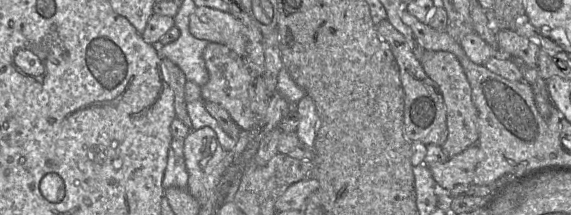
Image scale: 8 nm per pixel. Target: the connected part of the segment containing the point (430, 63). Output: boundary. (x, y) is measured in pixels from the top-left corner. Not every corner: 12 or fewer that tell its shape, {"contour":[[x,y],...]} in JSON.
{"contour":[[426,50],[420,63],[444,99],[451,158],[478,142],[477,109],[461,63]]}

